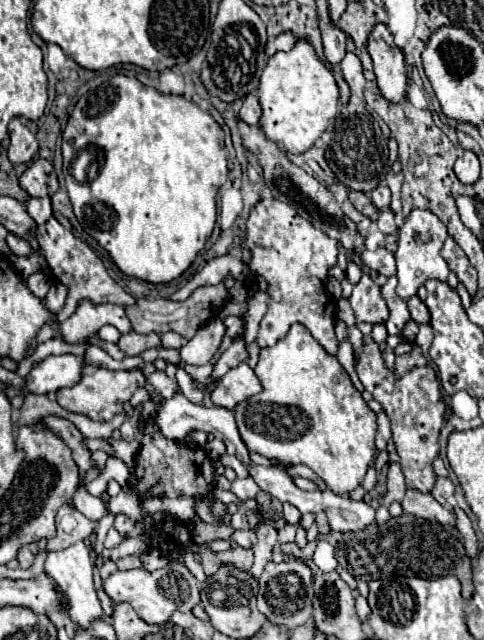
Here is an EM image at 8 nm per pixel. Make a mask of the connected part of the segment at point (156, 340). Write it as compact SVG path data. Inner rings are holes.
M136 331L130 333L122 333L118 343L120 351L124 351L126 355L140 355L142 351L150 349L150 347L158 347L160 345L160 335L156 333L148 333L148 335L140 335Z

